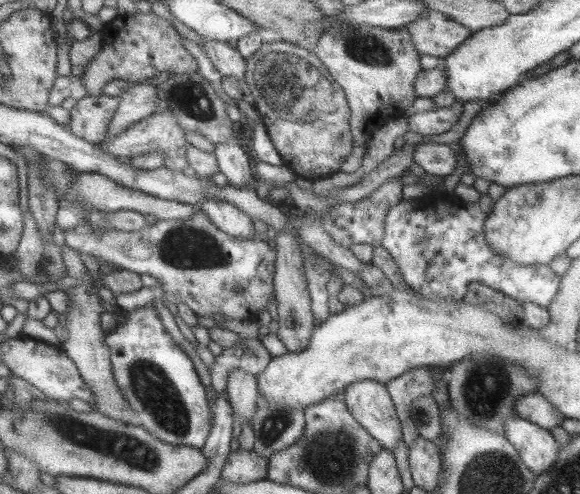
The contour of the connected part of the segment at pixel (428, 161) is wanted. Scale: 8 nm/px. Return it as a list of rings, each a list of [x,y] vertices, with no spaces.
[[[428,142],[413,147],[413,161],[434,176],[447,176],[456,167],[456,152],[446,144]]]

